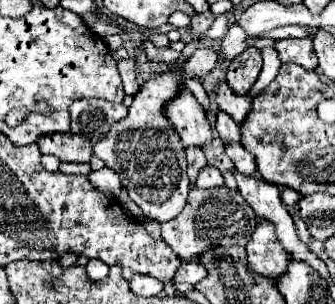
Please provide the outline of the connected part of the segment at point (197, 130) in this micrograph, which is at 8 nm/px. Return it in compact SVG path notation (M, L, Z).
M183 89L167 107L165 113L169 117L169 123L179 133L185 147L203 147L213 139L211 125L205 117L205 111L193 97L189 89Z

